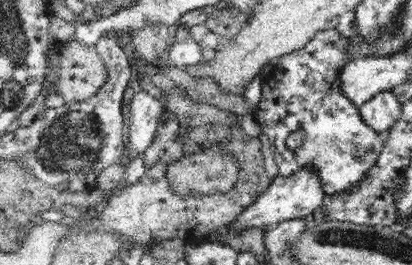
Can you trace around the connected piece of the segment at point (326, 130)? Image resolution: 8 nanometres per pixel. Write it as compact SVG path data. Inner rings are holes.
M337 30L318 32L303 49L273 63L264 77L262 98L253 111L261 133L272 145L271 154L278 165L279 175L290 175L299 163L319 163L319 167L323 167L323 179L333 183L332 196L337 198L354 190L369 175L387 139L387 132L367 124L359 108L346 100L333 84L339 67L349 60L344 57L343 38L339 38ZM299 130L305 134L303 143L299 147L290 147L287 138Z

